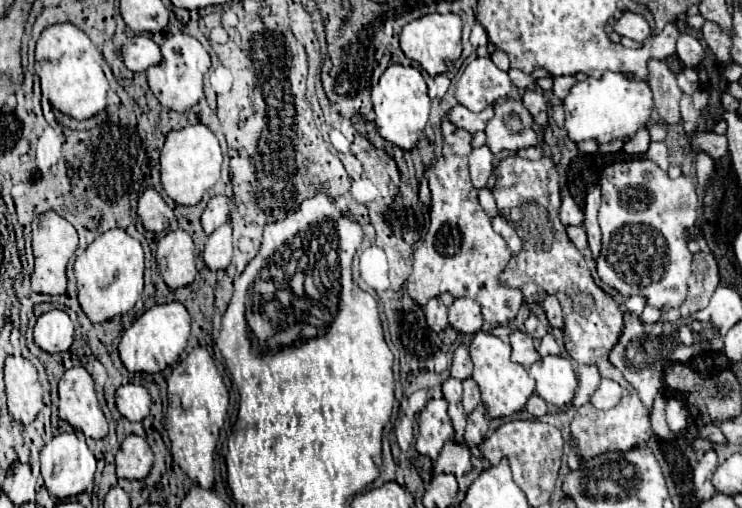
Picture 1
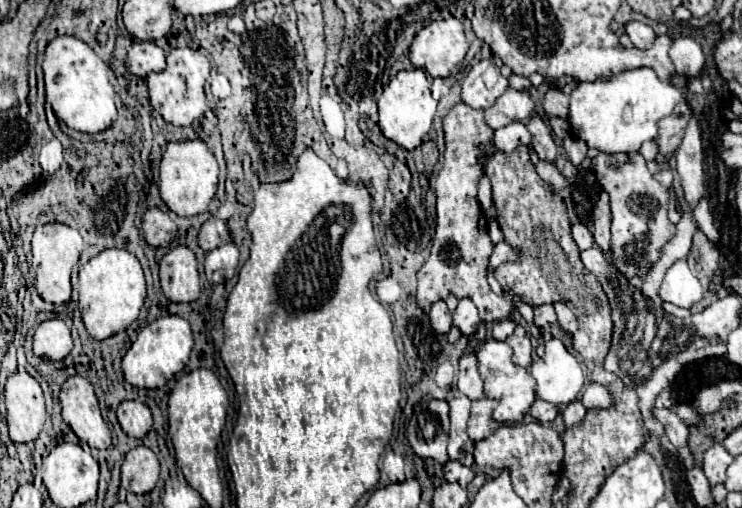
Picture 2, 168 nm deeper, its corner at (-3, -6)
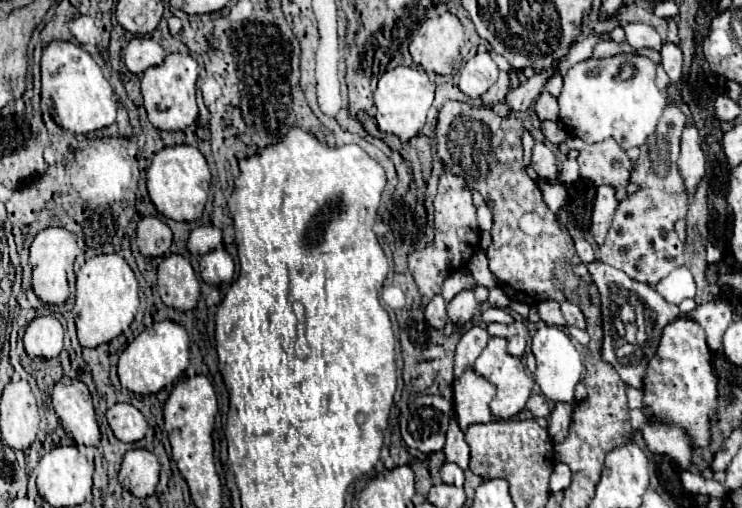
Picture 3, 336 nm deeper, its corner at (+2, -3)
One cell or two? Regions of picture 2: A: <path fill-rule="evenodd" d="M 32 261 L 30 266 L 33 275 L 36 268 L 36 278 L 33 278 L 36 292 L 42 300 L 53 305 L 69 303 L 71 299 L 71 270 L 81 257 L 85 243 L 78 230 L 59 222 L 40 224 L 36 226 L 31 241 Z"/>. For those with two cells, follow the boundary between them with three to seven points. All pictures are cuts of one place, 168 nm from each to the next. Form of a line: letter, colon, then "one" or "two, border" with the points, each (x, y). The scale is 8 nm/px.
A: one

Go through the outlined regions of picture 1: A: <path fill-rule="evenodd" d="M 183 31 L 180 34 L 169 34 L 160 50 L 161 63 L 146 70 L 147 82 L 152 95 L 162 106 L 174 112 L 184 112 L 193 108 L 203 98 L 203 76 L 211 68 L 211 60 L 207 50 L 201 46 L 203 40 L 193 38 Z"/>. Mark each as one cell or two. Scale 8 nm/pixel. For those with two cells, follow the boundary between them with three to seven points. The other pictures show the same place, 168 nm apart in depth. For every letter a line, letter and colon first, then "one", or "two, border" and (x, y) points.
A: one

